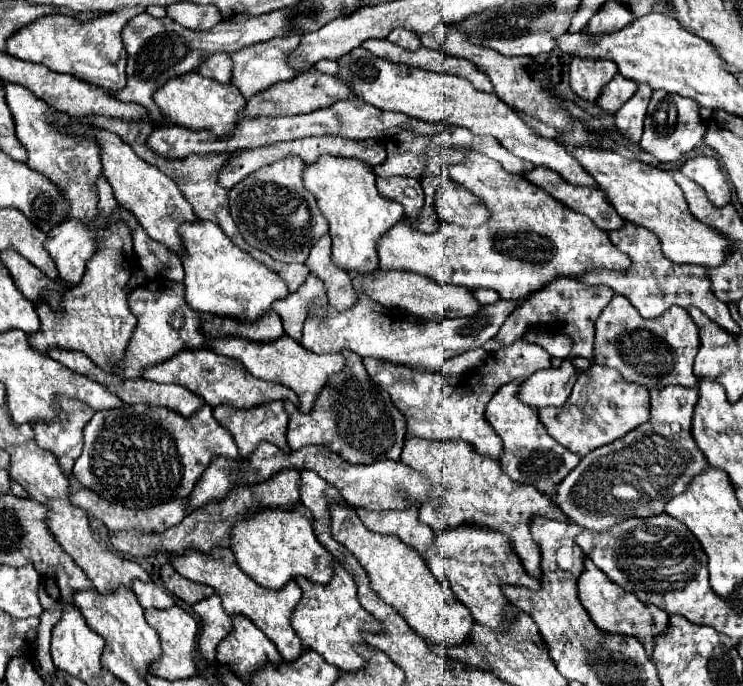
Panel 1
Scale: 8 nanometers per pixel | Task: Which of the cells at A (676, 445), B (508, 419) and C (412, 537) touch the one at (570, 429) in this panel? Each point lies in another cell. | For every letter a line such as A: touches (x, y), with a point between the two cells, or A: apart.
A: touches (626, 432)
B: touches (554, 438)
C: apart

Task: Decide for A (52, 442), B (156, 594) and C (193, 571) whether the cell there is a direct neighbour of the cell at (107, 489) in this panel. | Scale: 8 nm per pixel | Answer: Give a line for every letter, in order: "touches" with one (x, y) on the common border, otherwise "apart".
A: touches (82, 444)
B: apart
C: apart

